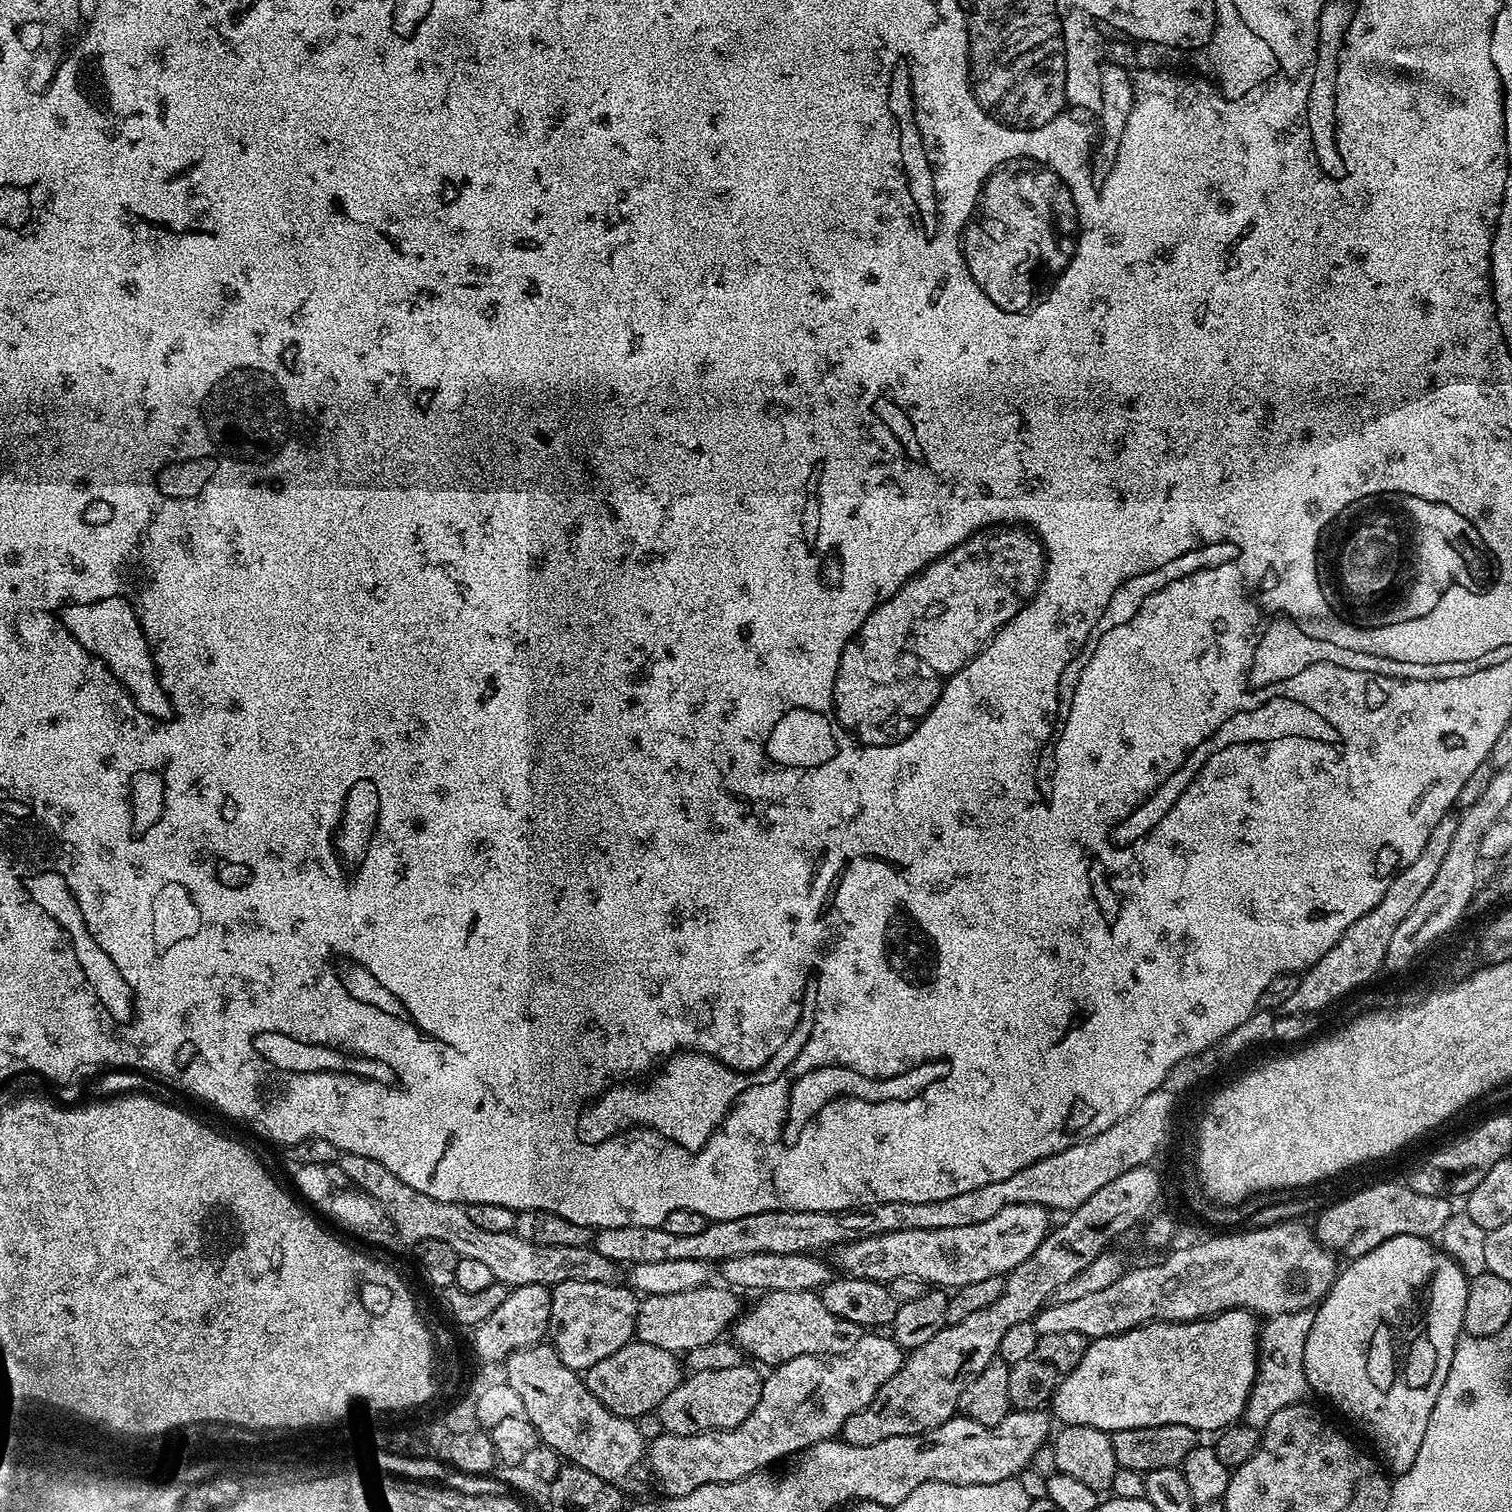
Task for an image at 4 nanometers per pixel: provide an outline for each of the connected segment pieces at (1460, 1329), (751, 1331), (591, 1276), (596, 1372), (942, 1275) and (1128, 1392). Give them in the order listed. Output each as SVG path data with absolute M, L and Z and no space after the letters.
M1392 1237L1382 1242L1376 1249L1370 1250L1365 1256L1345 1264L1345 1268L1343 1265L1339 1269L1337 1278L1324 1299L1316 1305L1312 1312L1312 1325L1310 1334L1306 1338L1306 1350L1304 1351L1304 1369L1308 1386L1322 1399L1329 1400L1376 1447L1375 1455L1389 1469L1392 1467L1393 1473L1399 1474L1410 1470L1410 1466L1414 1466L1414 1458L1418 1458L1418 1449L1421 1448L1422 1437L1426 1434L1426 1425L1430 1423L1430 1410L1434 1410L1434 1402L1438 1402L1438 1394L1446 1382L1446 1374L1450 1374L1450 1362L1454 1362L1454 1350L1464 1332L1469 1277L1465 1276L1464 1269L1459 1268L1431 1239L1422 1237Z
M815 1291L768 1292L759 1298L761 1300L749 1312L747 1309L735 1321L734 1333L736 1332L736 1336L734 1336L734 1340L747 1355L749 1352L753 1356L753 1358L751 1357L753 1361L761 1360L761 1362L756 1361L761 1365L784 1364L790 1358L799 1356L840 1356L846 1350L850 1350L850 1346L854 1346L860 1341L862 1329L854 1322L846 1322L841 1316L830 1314L830 1310L826 1310L826 1306L820 1301L819 1295Z
M343 1153L338 1161L338 1172L348 1179L349 1185L355 1186L371 1199L376 1199L392 1220L401 1241L416 1245L420 1240L437 1240L454 1246L459 1256L481 1261L490 1266L496 1282L508 1285L509 1289L531 1284L555 1286L567 1280L585 1280L614 1284L621 1279L621 1269L610 1258L602 1258L595 1247L585 1246L542 1246L518 1238L515 1232L493 1234L491 1230L481 1230L470 1222L470 1214L463 1204L438 1202L418 1194L414 1186L406 1186L402 1178L390 1174L386 1166L374 1162L374 1158L362 1158L362 1154Z
M633 1339L614 1350L614 1354L594 1362L594 1366L586 1369L583 1376L588 1391L593 1392L611 1412L629 1418L641 1418L647 1412L655 1413L662 1398L666 1398L666 1394L680 1384L682 1360L677 1353L662 1350L662 1346L650 1346Z
M1011 1204L1006 1210L994 1214L986 1222L974 1226L946 1226L946 1230L894 1230L890 1234L878 1234L870 1238L842 1244L835 1249L835 1267L841 1268L844 1276L857 1276L863 1280L887 1282L894 1278L918 1278L926 1286L939 1286L955 1290L970 1286L970 1282L986 1282L986 1278L1000 1278L1012 1272L1046 1239L1050 1231L1049 1209L1033 1204Z
M1245 1308L1226 1310L1206 1320L1188 1320L1184 1324L1158 1320L1117 1336L1095 1337L1086 1354L1082 1354L1082 1362L1057 1383L1050 1412L1061 1420L1061 1425L1094 1426L1109 1434L1167 1424L1190 1426L1198 1434L1216 1434L1243 1417L1256 1380L1257 1359L1258 1320Z

